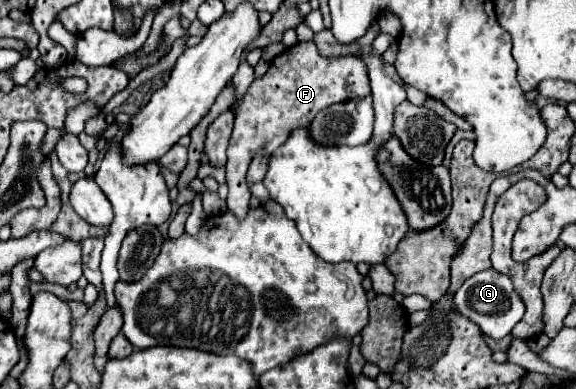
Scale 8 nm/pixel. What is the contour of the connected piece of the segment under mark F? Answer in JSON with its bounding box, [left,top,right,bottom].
[227,43,371,219]

